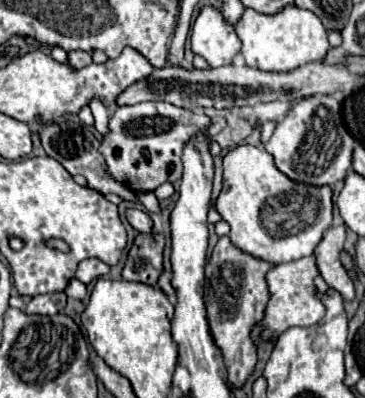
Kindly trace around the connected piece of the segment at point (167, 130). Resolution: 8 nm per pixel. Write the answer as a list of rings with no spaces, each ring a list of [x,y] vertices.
[[[170,103],[122,105],[110,119],[110,133],[102,137],[100,151],[106,157],[108,173],[132,191],[154,191],[158,185],[182,177],[182,149],[198,133],[208,133],[212,119]]]

